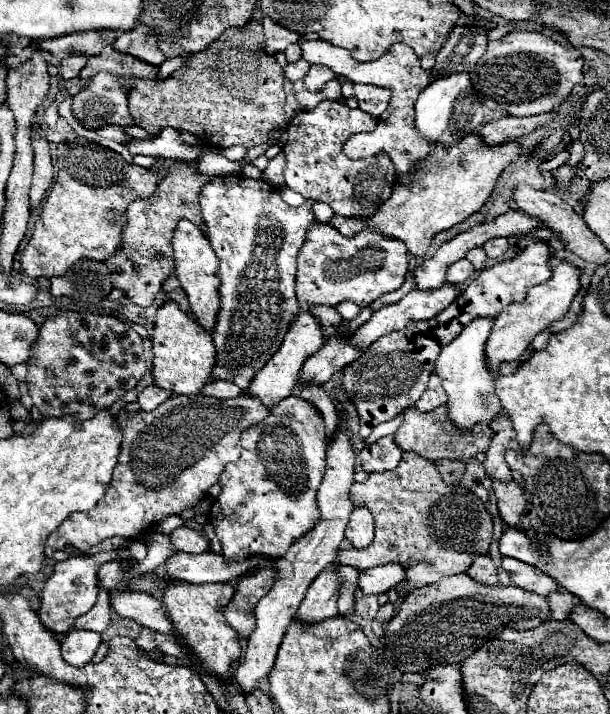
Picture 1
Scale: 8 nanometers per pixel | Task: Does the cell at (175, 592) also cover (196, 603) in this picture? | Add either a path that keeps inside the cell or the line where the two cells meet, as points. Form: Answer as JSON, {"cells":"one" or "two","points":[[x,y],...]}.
{"cells":"one","points":[[186,597]]}

